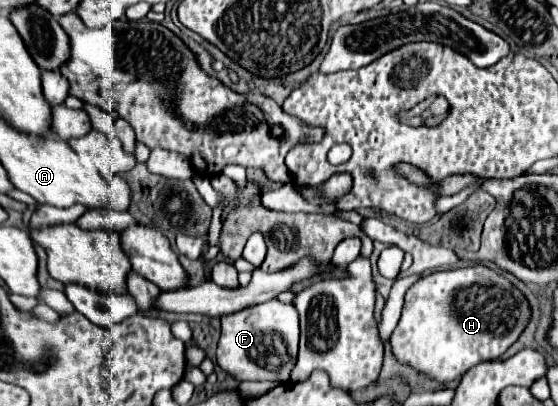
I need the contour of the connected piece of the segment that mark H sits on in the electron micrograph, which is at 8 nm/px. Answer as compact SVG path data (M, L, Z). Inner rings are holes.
M483 264L441 270L423 276L405 292L403 314L395 332L391 334L391 346L399 362L407 362L413 368L445 384L449 380L463 376L471 366L483 360L497 360L501 354L505 354L507 348L519 340L529 320L531 320L529 300L499 270Z

